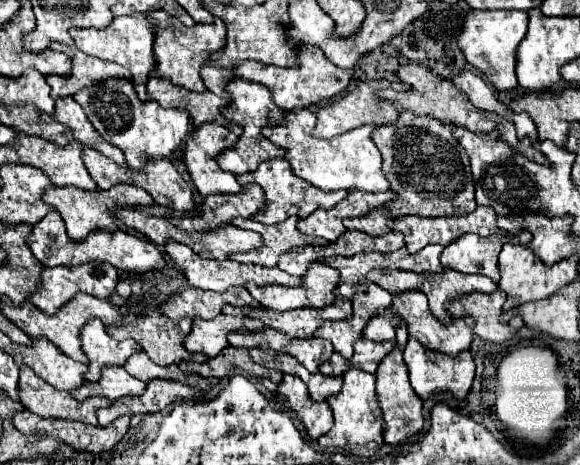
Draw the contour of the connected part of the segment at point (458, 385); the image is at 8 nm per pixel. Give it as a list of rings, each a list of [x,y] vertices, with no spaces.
[[[410,337],[408,345],[404,349],[404,361],[408,363],[408,369],[410,369],[410,383],[422,399],[426,399],[428,395],[434,395],[438,391],[448,391],[456,399],[464,399],[472,387],[474,359],[472,359],[470,351],[464,351],[464,353],[452,357],[452,355],[444,355],[440,351],[430,351],[424,345],[420,345],[414,337]]]

